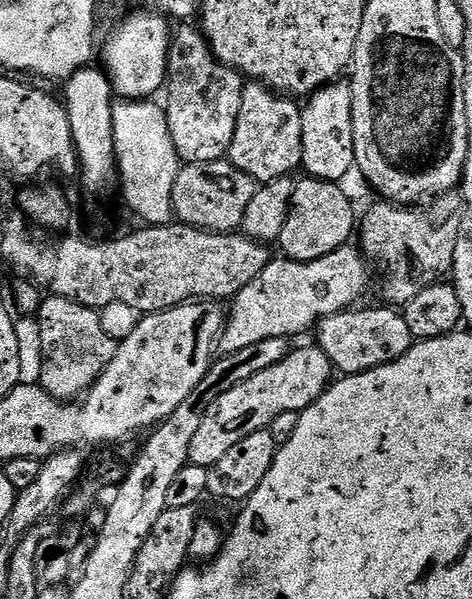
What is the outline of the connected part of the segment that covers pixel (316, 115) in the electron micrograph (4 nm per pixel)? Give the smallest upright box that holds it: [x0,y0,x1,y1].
[303,83,356,183]

